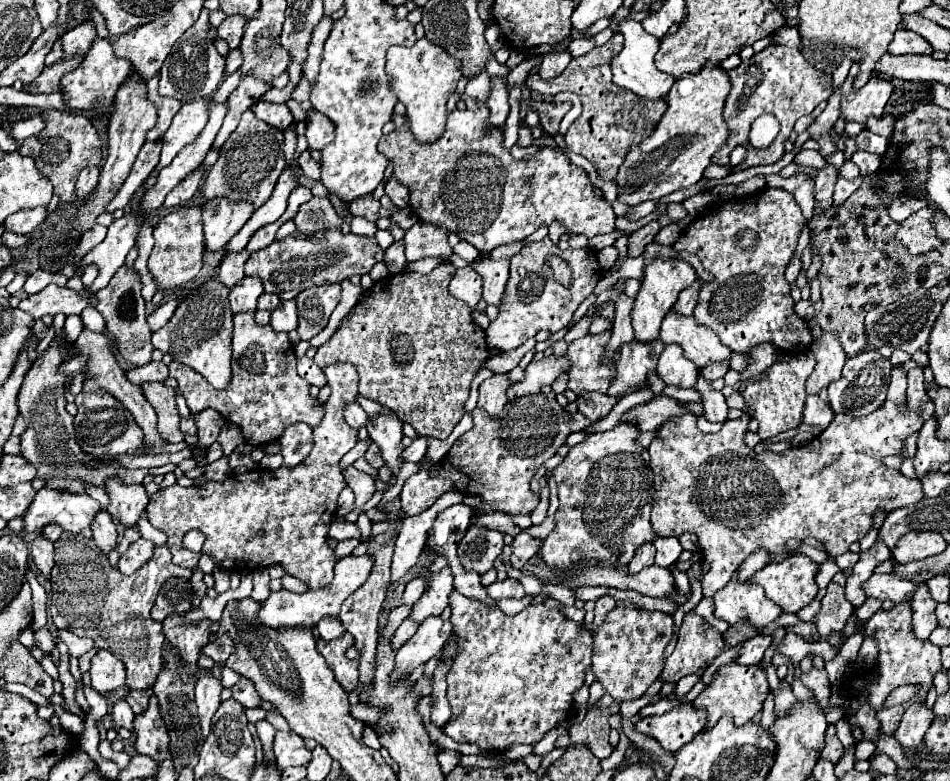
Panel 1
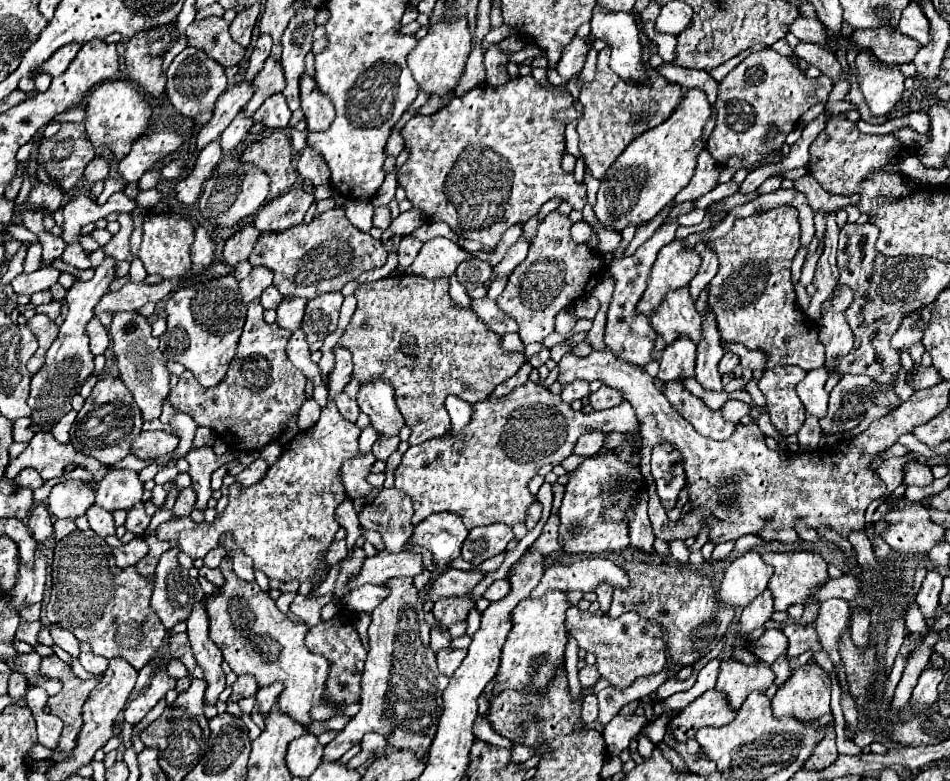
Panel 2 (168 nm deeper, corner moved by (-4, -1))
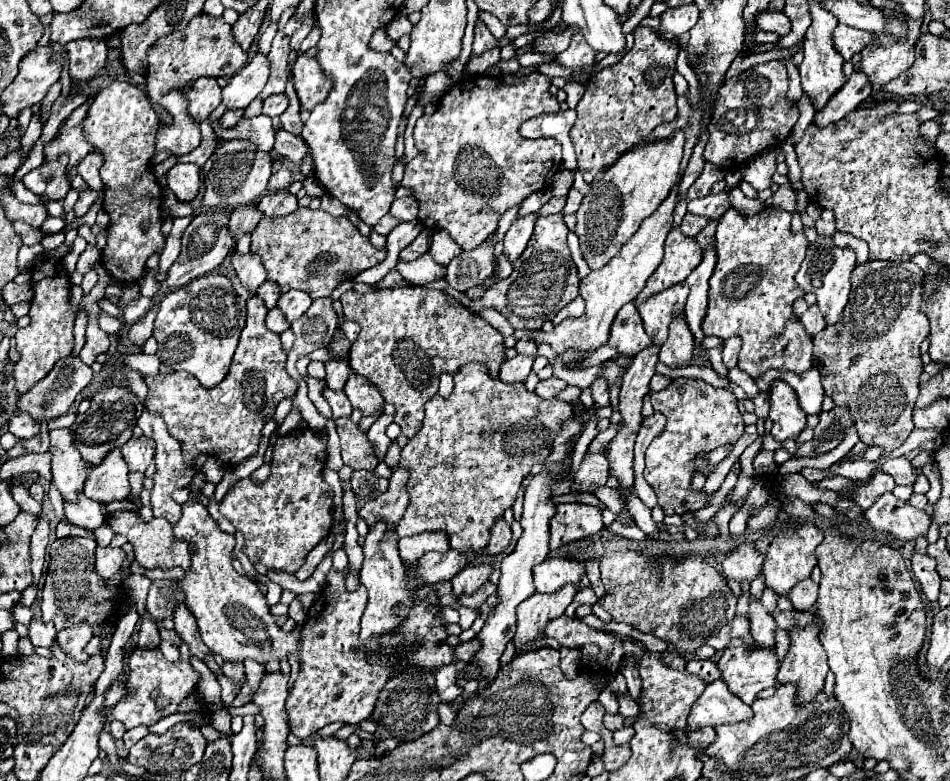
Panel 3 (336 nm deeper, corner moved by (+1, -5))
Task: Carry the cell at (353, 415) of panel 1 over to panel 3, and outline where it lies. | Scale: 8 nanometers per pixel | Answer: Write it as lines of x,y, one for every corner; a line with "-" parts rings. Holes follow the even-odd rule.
323,389
323,397
327,399
327,403
333,409
333,419
343,417
343,415
351,415
353,407
349,405
349,399
345,397
345,391
333,391
333,389

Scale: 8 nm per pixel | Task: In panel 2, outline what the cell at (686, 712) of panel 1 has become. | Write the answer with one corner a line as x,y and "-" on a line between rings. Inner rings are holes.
706,691
698,699
694,699
684,711
680,711
670,723
668,729
676,741
688,741
702,727
720,727
726,725
736,711
732,711
726,703
726,697
720,691

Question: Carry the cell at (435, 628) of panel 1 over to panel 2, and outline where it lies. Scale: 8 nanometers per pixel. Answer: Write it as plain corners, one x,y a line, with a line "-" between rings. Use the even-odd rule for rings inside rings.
446,597
434,603
434,617
436,617
436,629
448,631
450,625
466,621
468,611
474,607
474,601
470,601
468,597

